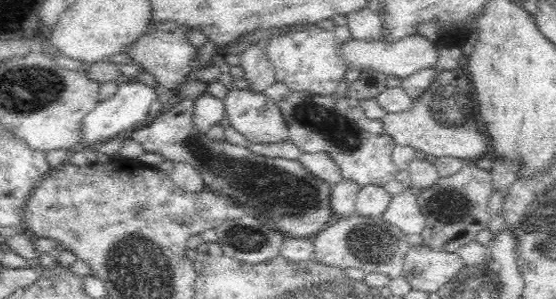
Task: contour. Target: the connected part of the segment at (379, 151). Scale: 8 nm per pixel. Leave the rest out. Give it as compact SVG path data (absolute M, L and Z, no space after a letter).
M297 92L289 94L279 103L288 125L288 142L297 145L303 153L327 153L339 167L343 180L363 186L384 187L394 180L397 167L391 154L393 140L385 133L382 122L369 121L359 102L347 96L323 96Z

